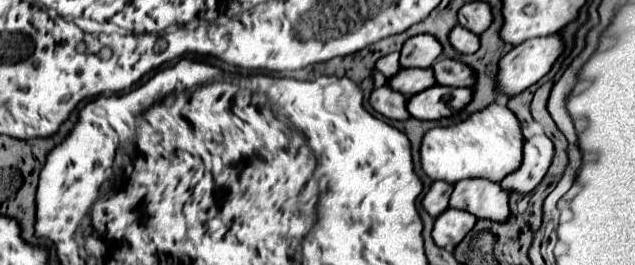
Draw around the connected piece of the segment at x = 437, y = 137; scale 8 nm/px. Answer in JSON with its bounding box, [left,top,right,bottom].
[421,104,521,184]

